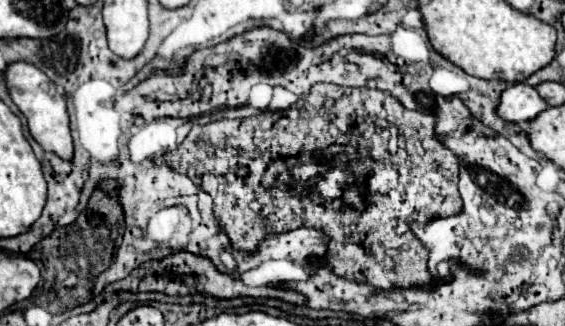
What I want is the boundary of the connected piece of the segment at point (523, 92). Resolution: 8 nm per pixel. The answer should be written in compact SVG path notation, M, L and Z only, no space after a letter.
M513 84L501 94L501 104L497 114L507 122L529 122L539 112L547 110L549 104L539 96L539 92L529 84Z

